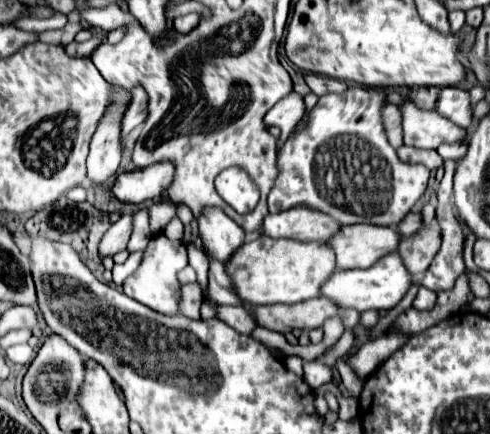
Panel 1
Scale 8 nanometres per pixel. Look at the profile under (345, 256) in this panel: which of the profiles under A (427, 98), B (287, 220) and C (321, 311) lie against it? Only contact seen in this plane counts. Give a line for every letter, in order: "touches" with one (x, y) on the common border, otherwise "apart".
A: apart
B: touches (334, 232)
C: apart

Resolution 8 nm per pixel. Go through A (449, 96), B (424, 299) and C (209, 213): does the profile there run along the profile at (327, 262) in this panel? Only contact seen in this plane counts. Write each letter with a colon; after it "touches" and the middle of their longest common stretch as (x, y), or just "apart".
A: apart
B: apart
C: touches (234, 251)

